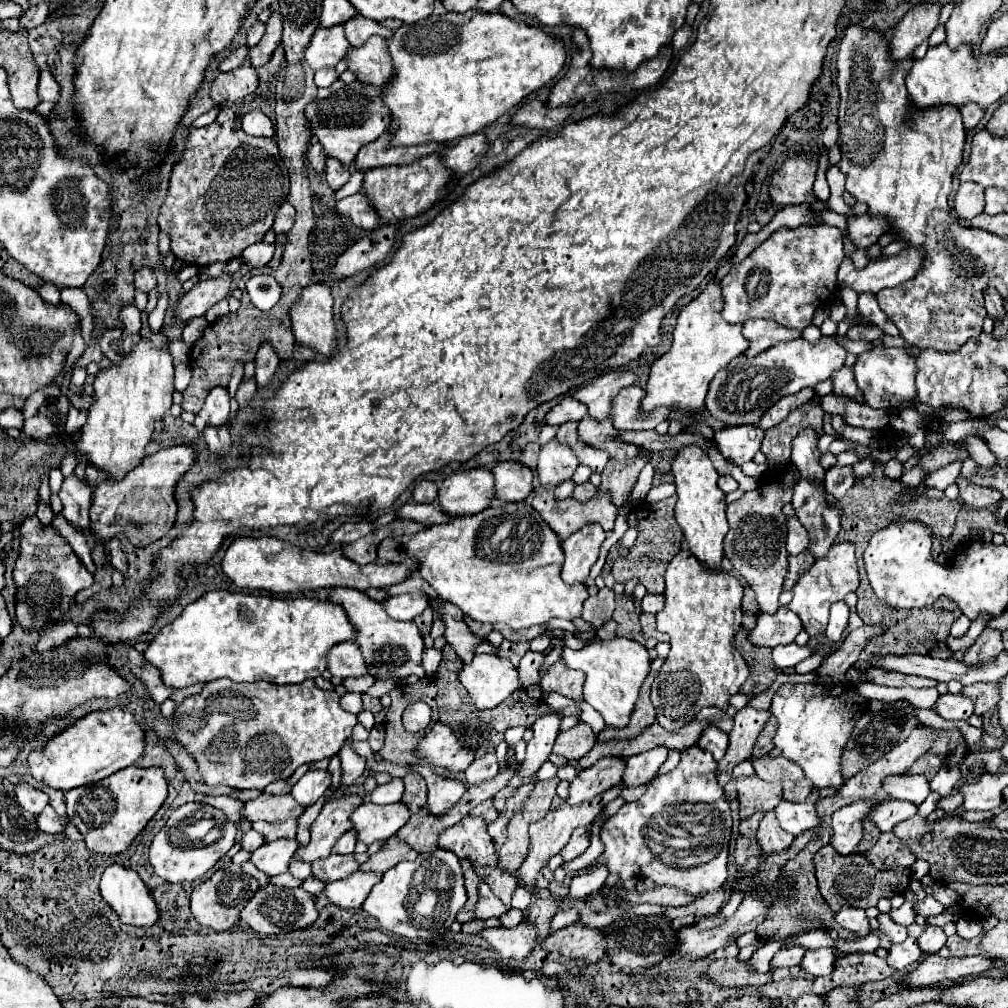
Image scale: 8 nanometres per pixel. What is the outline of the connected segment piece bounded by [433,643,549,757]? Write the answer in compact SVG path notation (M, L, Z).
M447 643L443 647L443 661L441 661L439 669L435 671L435 679L433 679L437 689L439 689L439 693L437 693L439 721L449 725L463 741L467 741L469 747L473 747L477 751L477 757L483 757L485 753L495 751L495 747L503 741L503 735L509 727L517 727L517 725L531 727L541 715L545 715L549 711L549 705L545 701L529 699L525 691L515 691L503 703L499 703L497 707L493 707L489 711L475 711L473 707L469 707L473 703L471 703L471 697L467 695L467 689L457 679L461 667L463 667L463 661L455 655L451 645Z

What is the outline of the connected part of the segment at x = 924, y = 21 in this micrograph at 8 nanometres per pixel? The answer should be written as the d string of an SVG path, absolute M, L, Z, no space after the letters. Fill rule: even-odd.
M933 3L911 7L891 35L889 41L891 57L895 61L909 57L913 49L917 49L939 25L939 13L941 13L941 5L933 5Z

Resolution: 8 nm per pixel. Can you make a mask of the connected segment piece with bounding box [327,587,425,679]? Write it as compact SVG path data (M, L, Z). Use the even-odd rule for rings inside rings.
M329 589L327 599L341 603L357 627L355 643L359 643L365 663L369 667L369 675L375 679L405 679L409 675L425 677L425 669L421 663L421 655L425 651L423 637L413 621L395 621L387 615L385 607L379 601L369 599L363 591L357 589Z

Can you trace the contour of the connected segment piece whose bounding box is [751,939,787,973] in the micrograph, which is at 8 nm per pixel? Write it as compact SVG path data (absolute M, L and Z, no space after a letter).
M783 939L783 941L767 941L759 951L753 953L751 963L757 967L759 973L769 971L769 963L771 963L771 959L775 957L775 953L777 953L785 943L787 943L787 939Z

